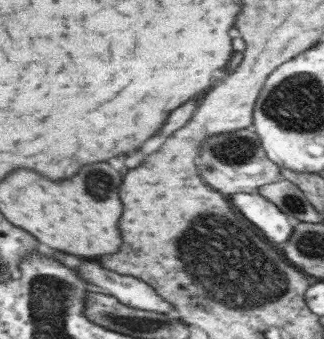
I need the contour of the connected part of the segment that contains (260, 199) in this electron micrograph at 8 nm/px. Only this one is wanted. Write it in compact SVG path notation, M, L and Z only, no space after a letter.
M238 193L230 197L234 201L234 207L246 215L246 219L256 225L266 239L272 243L282 243L293 234L294 222L285 212L282 212L275 204L270 203L265 196L258 193L246 195Z

